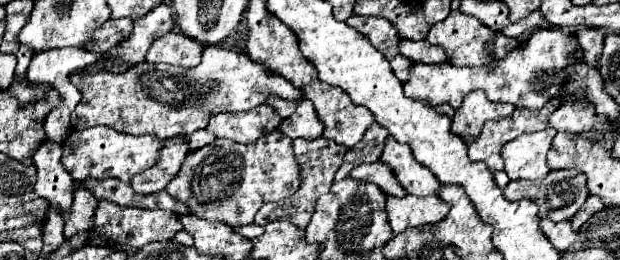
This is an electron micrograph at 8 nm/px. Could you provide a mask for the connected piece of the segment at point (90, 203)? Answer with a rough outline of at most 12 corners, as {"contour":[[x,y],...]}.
{"contour":[[76,189],[64,213],[64,237],[92,229],[98,201],[86,189]]}

